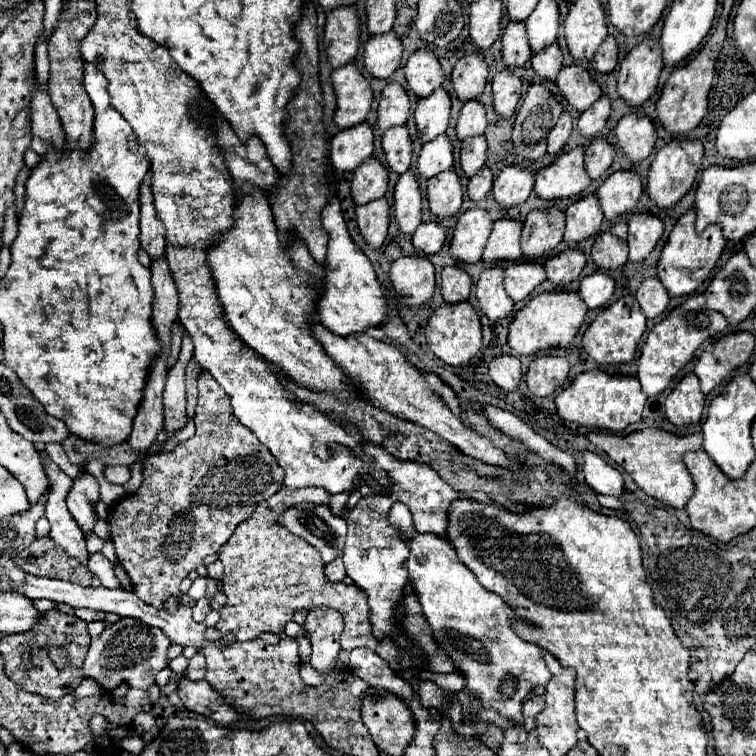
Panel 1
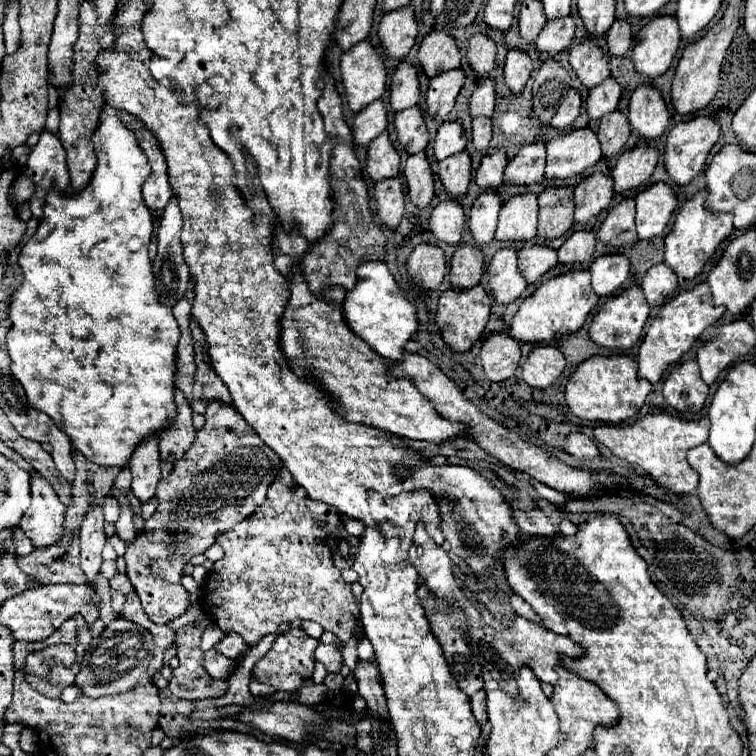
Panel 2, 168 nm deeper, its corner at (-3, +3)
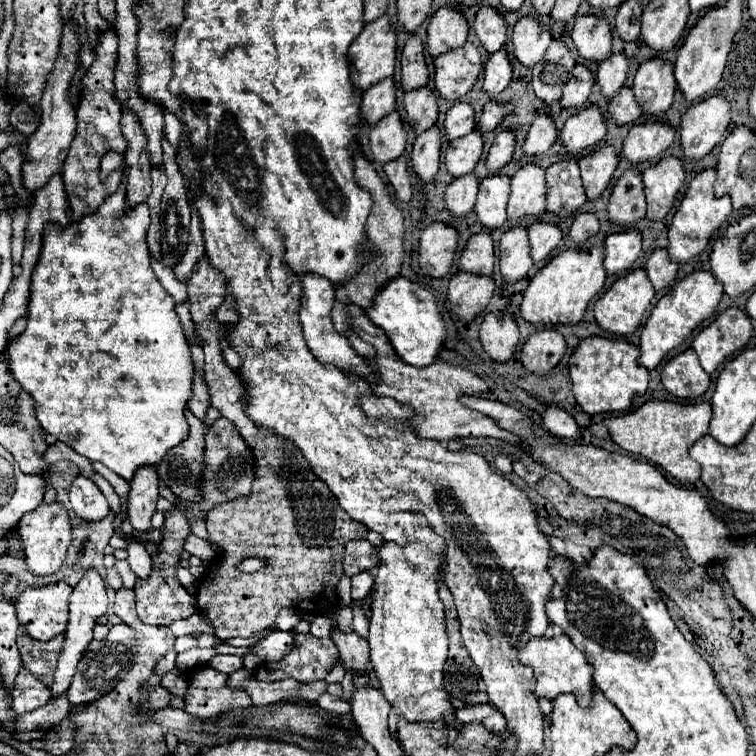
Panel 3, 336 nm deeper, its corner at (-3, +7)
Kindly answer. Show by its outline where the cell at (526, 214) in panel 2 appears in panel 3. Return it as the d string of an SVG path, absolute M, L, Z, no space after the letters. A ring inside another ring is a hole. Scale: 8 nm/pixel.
M528 165L512 177L512 191L508 201L508 221L520 221L524 217L540 217L544 213L546 201L546 181L544 169Z

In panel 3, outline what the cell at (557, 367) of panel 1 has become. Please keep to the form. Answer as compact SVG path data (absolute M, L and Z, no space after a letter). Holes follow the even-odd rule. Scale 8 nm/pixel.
M544 329L528 337L528 341L522 347L520 361L526 367L526 371L534 375L546 375L560 363L564 351L566 351L564 337L558 331Z

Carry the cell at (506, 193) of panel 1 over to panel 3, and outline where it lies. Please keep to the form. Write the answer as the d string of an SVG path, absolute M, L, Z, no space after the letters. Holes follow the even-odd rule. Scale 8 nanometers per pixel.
M540 115L528 135L526 135L526 141L524 141L524 155L526 157L538 157L538 155L544 155L556 141L556 125L554 121L548 117L548 115Z

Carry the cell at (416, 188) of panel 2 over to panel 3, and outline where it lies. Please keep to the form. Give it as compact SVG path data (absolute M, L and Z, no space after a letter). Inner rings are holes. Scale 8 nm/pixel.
M430 127L422 135L416 137L412 157L410 157L412 169L418 175L420 183L430 183L434 175L438 173L440 165L440 135L438 127Z

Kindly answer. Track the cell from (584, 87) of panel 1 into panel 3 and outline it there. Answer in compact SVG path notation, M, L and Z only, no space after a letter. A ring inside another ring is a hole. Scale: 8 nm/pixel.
M596 15L578 17L572 29L572 39L576 45L576 51L586 61L604 61L610 57L610 45L612 45L612 33L606 23L606 19Z

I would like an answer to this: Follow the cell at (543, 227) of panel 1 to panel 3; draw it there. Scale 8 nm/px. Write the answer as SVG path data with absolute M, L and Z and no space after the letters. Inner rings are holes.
M558 161L546 169L546 211L564 219L586 201L578 161Z

